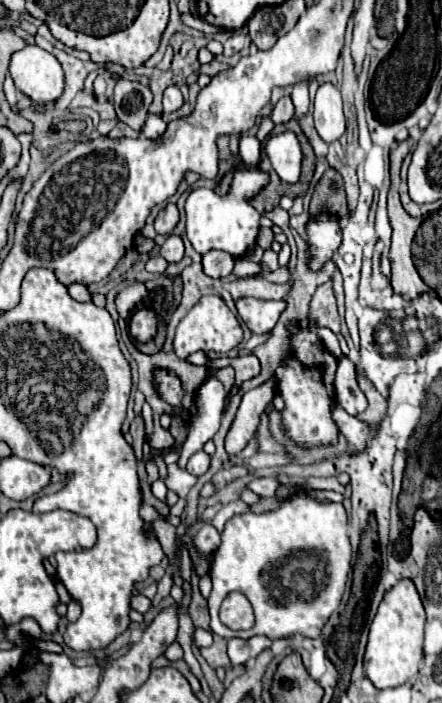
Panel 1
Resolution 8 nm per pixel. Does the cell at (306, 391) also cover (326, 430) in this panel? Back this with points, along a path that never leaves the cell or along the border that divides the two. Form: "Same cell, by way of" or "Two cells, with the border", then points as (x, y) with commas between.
Same cell, by way of (324, 428)

